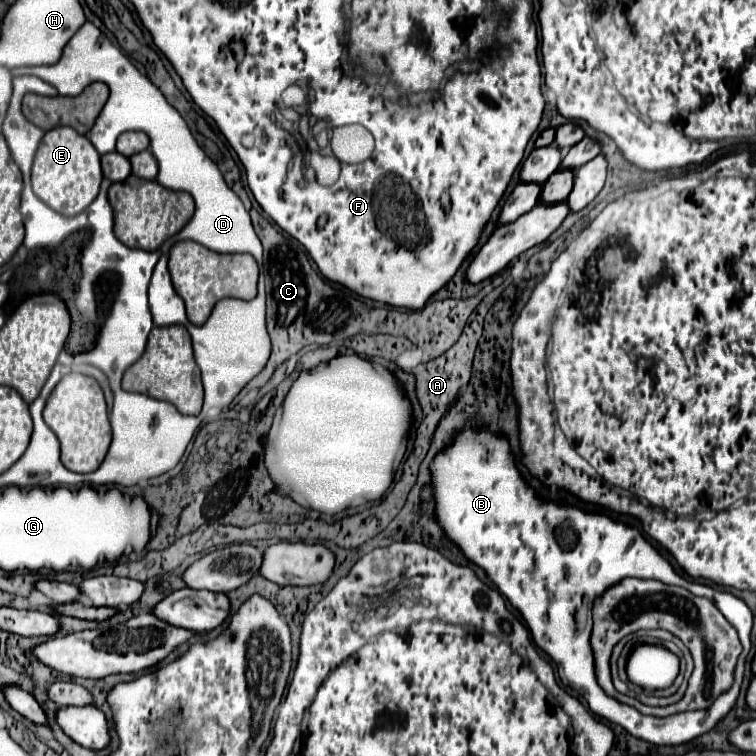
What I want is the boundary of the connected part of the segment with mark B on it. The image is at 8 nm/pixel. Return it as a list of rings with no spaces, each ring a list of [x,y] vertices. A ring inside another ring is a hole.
[[[459,434],[455,442],[445,450],[445,454],[439,454],[437,460],[433,460],[433,490],[435,490],[435,500],[437,500],[437,518],[447,536],[459,544],[463,554],[481,566],[487,576],[493,580],[493,584],[499,588],[499,592],[519,610],[523,612],[523,618],[529,626],[529,632],[533,636],[533,642],[551,656],[551,660],[557,664],[557,674],[565,686],[571,690],[579,692],[585,700],[587,706],[593,714],[599,718],[605,718],[611,724],[619,724],[625,728],[631,736],[641,738],[645,742],[657,744],[657,746],[679,746],[685,742],[695,740],[697,736],[711,732],[719,720],[723,720],[729,710],[735,706],[745,666],[743,660],[737,664],[735,670],[735,686],[729,690],[729,694],[723,694],[717,698],[717,702],[709,710],[699,710],[699,712],[685,712],[685,714],[675,714],[667,718],[655,718],[655,716],[645,716],[637,712],[635,708],[617,702],[615,698],[607,696],[601,686],[597,684],[595,678],[595,664],[593,664],[593,650],[591,650],[591,628],[593,628],[593,614],[591,614],[591,626],[589,626],[589,604],[593,608],[593,602],[605,594],[611,586],[619,584],[625,578],[641,578],[641,580],[659,580],[663,584],[673,584],[689,590],[695,596],[709,598],[721,614],[733,624],[733,628],[739,632],[741,642],[745,644],[745,654],[751,648],[751,628],[753,628],[753,614],[747,608],[747,604],[729,594],[729,592],[719,592],[711,586],[705,584],[695,584],[683,576],[679,576],[671,564],[643,538],[642,531],[637,525],[621,524],[613,522],[609,516],[599,514],[599,512],[585,512],[575,506],[565,506],[557,502],[545,502],[535,496],[533,488],[521,478],[519,470],[515,468],[515,458],[509,450],[507,438],[481,438],[481,434]],[[557,526],[569,526],[577,534],[577,548],[573,550],[561,550],[557,544],[555,530]]]

